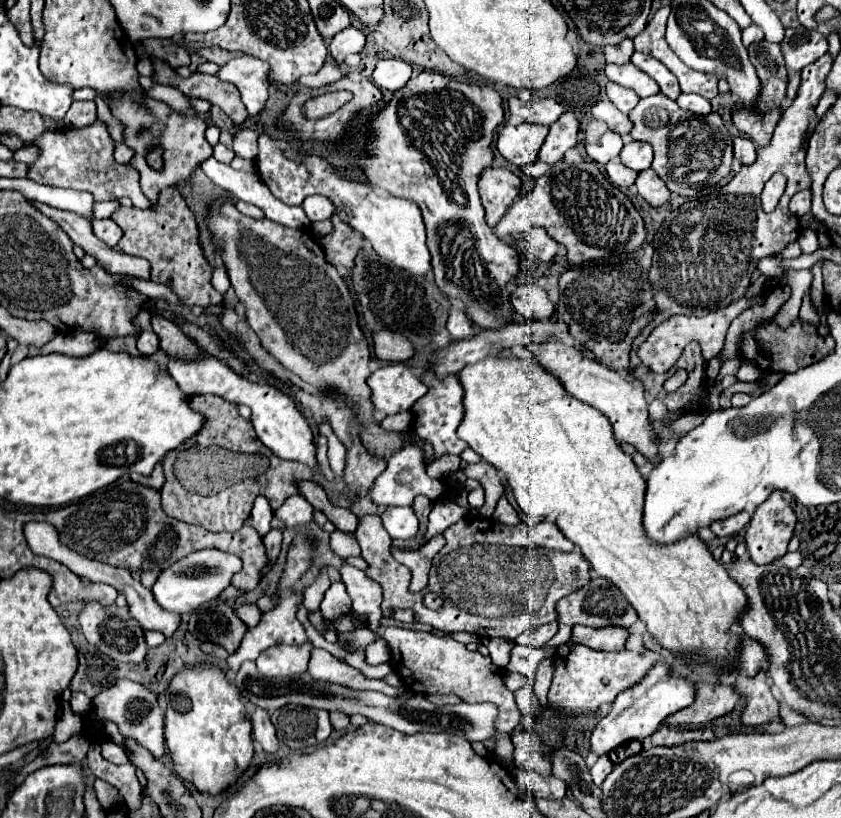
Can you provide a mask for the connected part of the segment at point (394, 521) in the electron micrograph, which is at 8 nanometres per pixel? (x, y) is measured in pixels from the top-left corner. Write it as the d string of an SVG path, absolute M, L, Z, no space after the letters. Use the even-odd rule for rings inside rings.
M387 507L381 519L393 539L411 539L417 533L417 517L411 507Z

